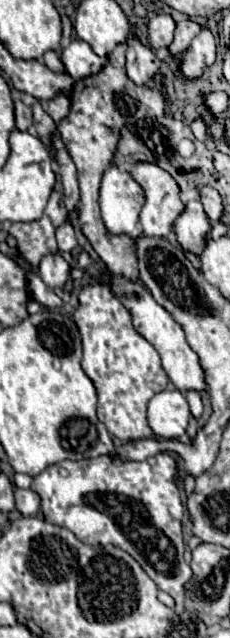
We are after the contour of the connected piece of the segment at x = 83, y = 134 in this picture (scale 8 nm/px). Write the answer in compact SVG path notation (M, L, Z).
M119 44L111 54L107 64L97 72L95 76L81 78L73 84L71 90L71 112L67 118L63 118L57 126L79 174L79 188L81 188L81 200L77 206L77 224L81 232L91 242L93 250L99 254L99 258L107 264L107 268L115 274L123 274L131 280L139 280L137 274L137 262L135 262L135 248L127 234L111 236L101 220L99 212L99 184L103 178L103 172L113 164L115 148L119 144L119 132L137 120L143 118L155 118L165 114L167 110L167 98L163 92L155 88L137 86L133 80L127 80L125 74L125 44Z

